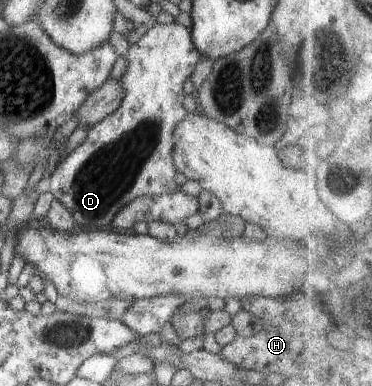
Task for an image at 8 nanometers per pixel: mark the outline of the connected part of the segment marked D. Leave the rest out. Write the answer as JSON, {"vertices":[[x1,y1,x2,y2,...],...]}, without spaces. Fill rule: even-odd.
{"vertices":[[172,22,149,26,139,41,130,45,125,57,129,65,120,78,124,95,119,107,97,125,90,127,85,141,60,161,50,175,50,192,55,200,60,201,73,214,78,228,110,229,115,214,135,197,155,197,180,191,180,185,175,181,178,169,173,161,173,132,187,117,188,113,183,106,186,96,183,85,202,55,195,47,189,29]]}

